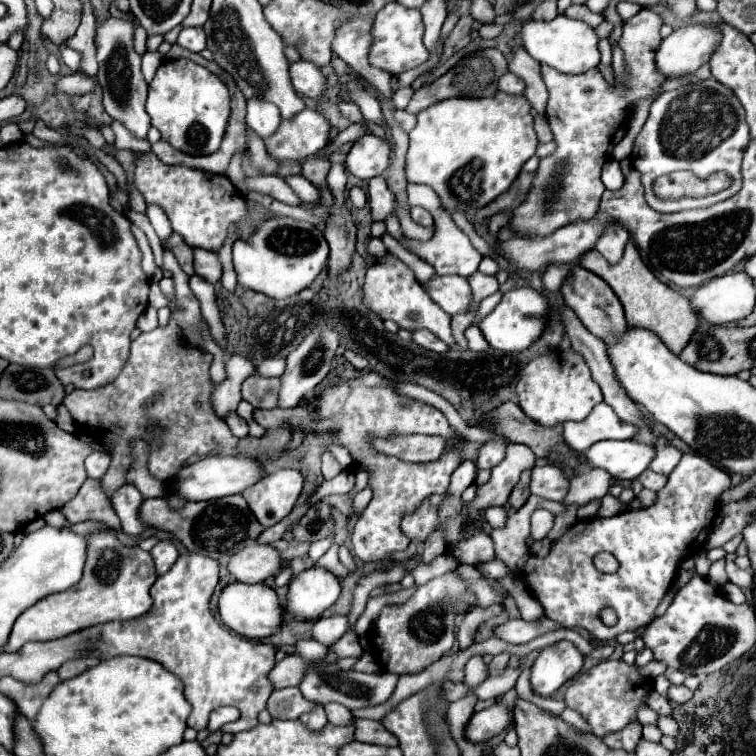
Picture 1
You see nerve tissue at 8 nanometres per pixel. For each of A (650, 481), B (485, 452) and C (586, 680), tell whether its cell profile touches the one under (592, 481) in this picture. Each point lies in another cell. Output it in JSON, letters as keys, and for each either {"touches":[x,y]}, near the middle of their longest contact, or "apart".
{"A":"apart","B":"apart","C":"apart"}

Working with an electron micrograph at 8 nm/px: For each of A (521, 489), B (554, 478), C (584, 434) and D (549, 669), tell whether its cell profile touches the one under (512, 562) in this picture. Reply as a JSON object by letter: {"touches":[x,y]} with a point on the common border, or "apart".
{"A":{"touches":[524,503]},"B":{"touches":[546,499]},"C":"apart","D":"apart"}

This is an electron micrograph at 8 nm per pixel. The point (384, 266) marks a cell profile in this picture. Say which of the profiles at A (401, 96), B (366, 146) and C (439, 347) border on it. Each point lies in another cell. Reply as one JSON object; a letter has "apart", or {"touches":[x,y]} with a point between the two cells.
{"A":"apart","B":"apart","C":{"touches":[435,335]}}

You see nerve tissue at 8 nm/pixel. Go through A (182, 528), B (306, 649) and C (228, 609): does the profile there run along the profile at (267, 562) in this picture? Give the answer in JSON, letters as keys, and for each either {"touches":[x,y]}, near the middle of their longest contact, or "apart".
{"A":{"touches":[241,549]},"B":"apart","C":{"touches":[247,583]}}

